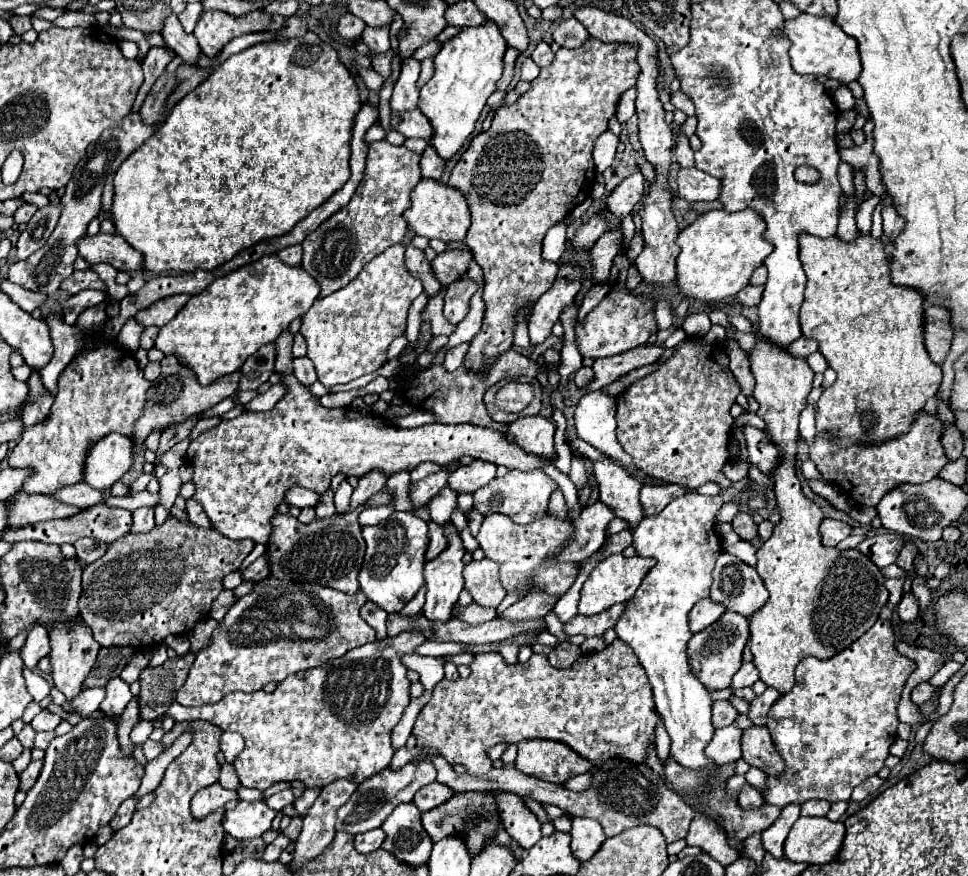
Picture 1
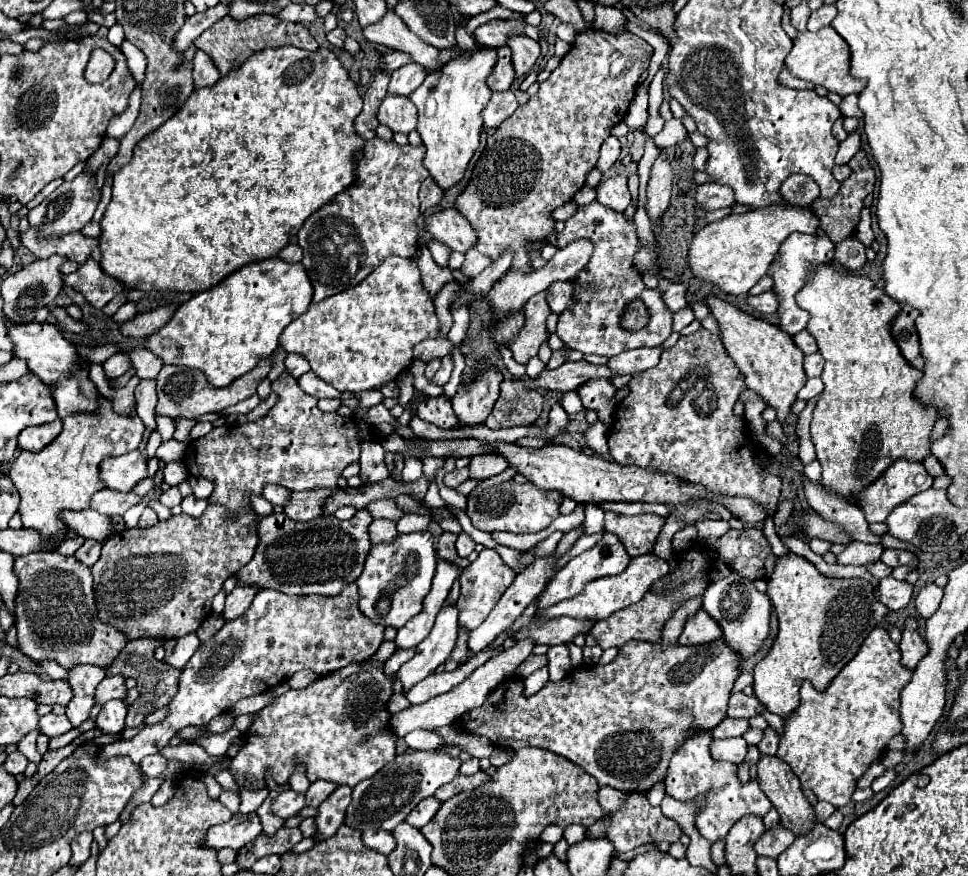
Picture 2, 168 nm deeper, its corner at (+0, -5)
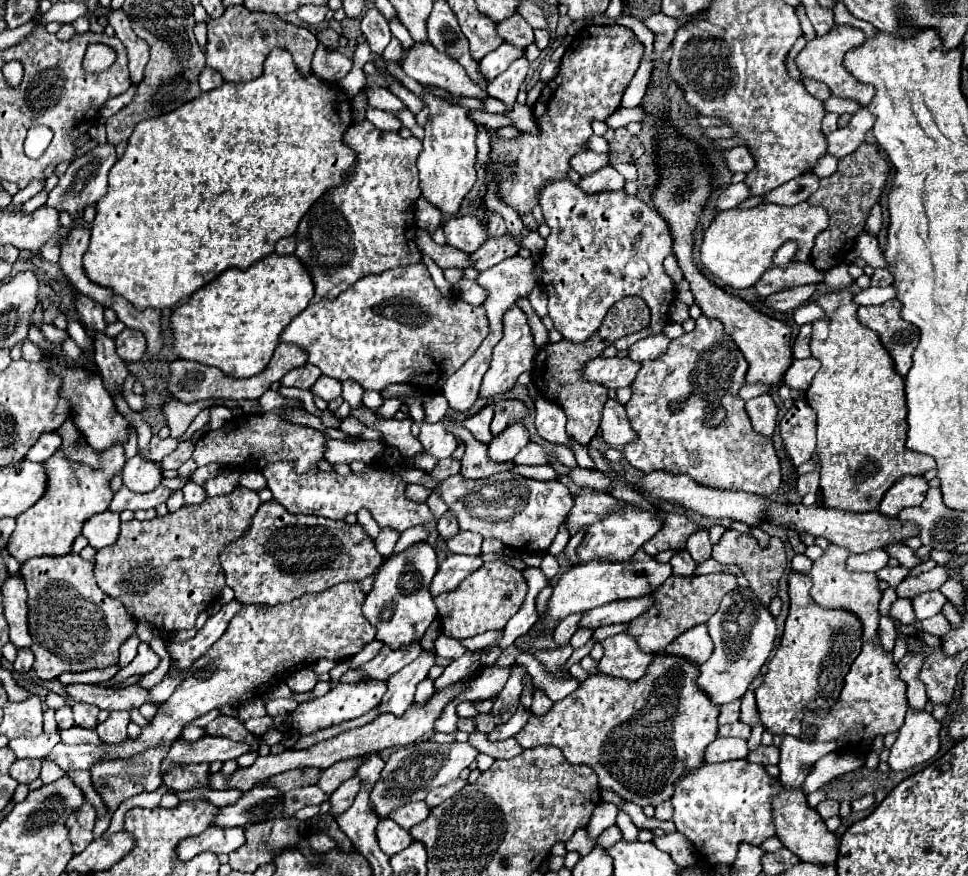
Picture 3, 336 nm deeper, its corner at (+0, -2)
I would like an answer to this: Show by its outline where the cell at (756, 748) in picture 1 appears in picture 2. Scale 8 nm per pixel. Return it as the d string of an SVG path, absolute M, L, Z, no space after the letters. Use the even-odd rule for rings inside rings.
M763 755L757 763L757 781L781 815L781 823L795 833L805 833L815 823L813 807L803 797L799 779L777 755Z

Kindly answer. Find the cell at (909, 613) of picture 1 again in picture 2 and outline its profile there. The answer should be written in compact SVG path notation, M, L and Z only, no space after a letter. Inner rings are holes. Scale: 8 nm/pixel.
M907 617L905 619L905 629L903 629L903 639L901 639L901 663L909 669L915 669L915 665L925 657L927 653L927 645L923 641L923 637L919 637L917 633L917 619L915 617Z

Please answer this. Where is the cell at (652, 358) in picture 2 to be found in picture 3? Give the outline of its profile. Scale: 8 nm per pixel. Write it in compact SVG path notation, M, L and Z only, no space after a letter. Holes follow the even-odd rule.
M665 334L647 336L647 338L639 340L639 342L635 342L635 346L631 346L629 358L631 358L631 360L637 360L637 362L655 360L655 358L659 358L661 354L667 352L669 342L671 342L671 340L669 340Z

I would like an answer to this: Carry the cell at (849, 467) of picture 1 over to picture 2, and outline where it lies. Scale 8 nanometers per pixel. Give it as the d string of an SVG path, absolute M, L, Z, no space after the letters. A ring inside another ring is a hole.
M897 459L859 495L859 505L867 523L885 521L895 505L907 501L919 491L929 489L931 483L933 477L927 473L923 463Z

